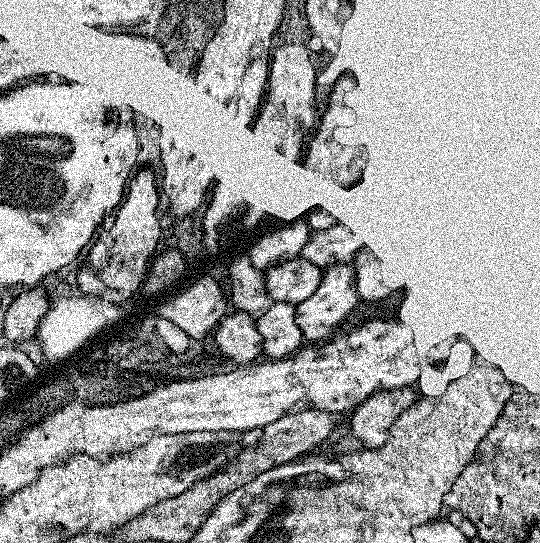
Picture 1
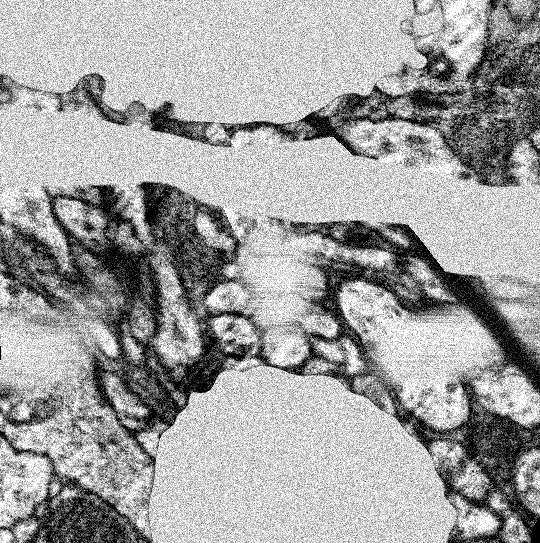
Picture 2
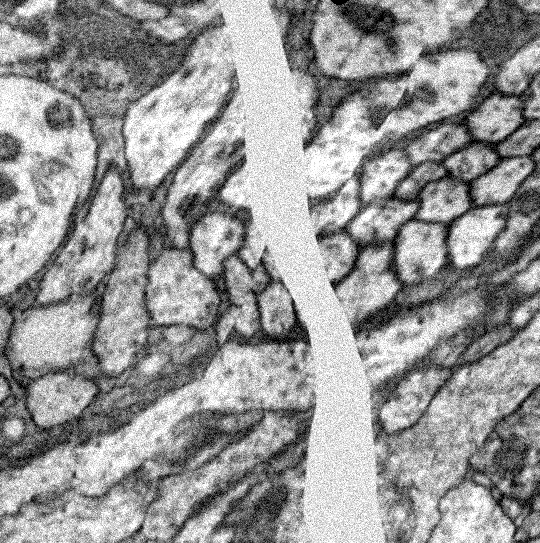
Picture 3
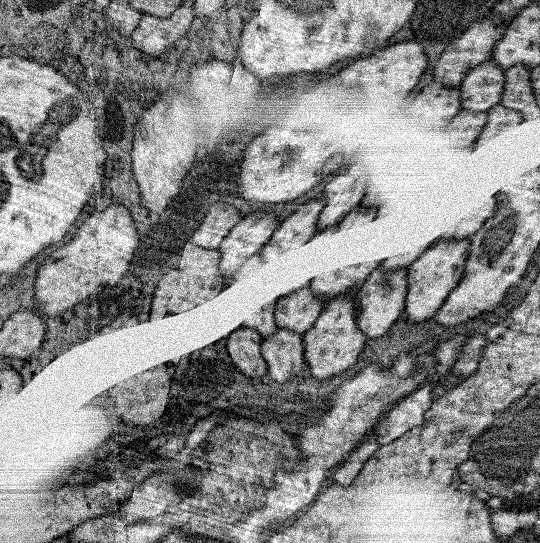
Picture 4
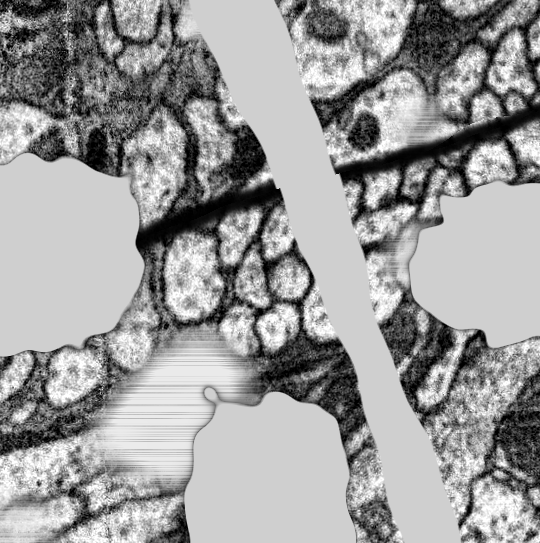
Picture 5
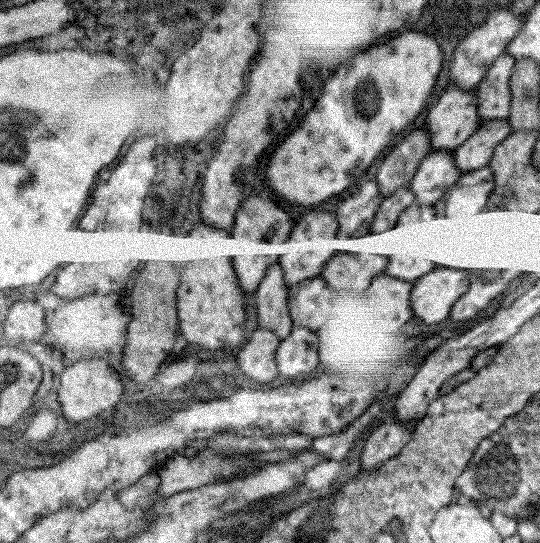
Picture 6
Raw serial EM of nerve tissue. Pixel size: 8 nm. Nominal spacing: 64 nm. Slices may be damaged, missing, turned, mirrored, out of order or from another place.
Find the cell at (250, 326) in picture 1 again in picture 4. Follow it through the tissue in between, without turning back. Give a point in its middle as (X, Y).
(243, 348)

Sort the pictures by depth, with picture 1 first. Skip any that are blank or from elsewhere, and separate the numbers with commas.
1, 3, 6, 2, 5, 4

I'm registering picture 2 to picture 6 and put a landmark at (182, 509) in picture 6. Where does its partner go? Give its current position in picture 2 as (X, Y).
(44, 225)

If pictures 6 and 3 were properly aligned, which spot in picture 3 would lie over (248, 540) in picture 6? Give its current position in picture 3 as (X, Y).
(209, 528)

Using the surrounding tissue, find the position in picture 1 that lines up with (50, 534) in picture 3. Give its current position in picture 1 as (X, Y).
(65, 503)

